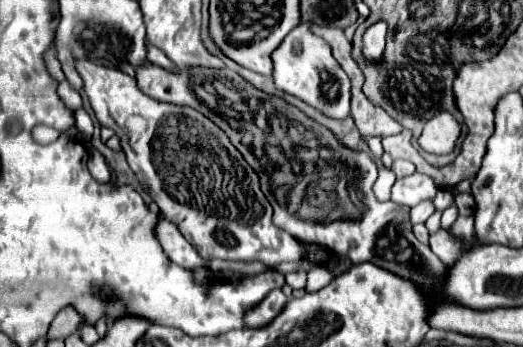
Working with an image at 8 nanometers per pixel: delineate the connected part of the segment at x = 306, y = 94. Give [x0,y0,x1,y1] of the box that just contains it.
[274,23,350,119]

